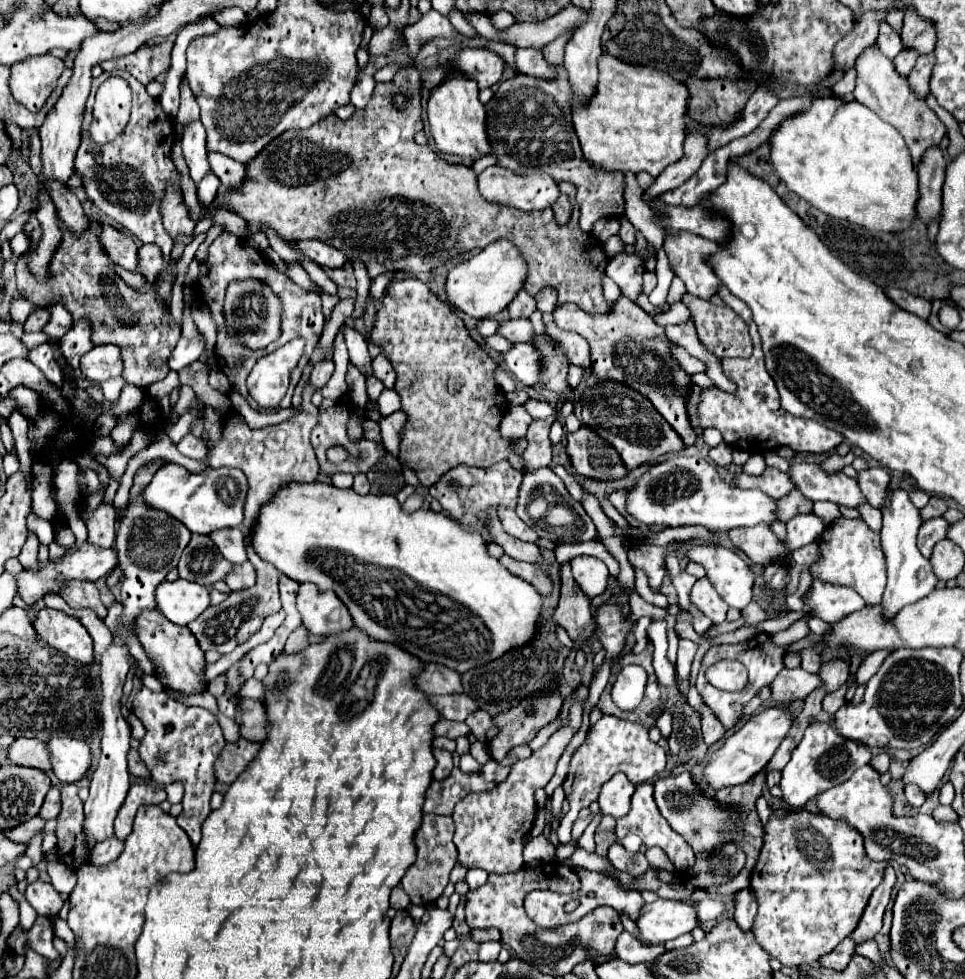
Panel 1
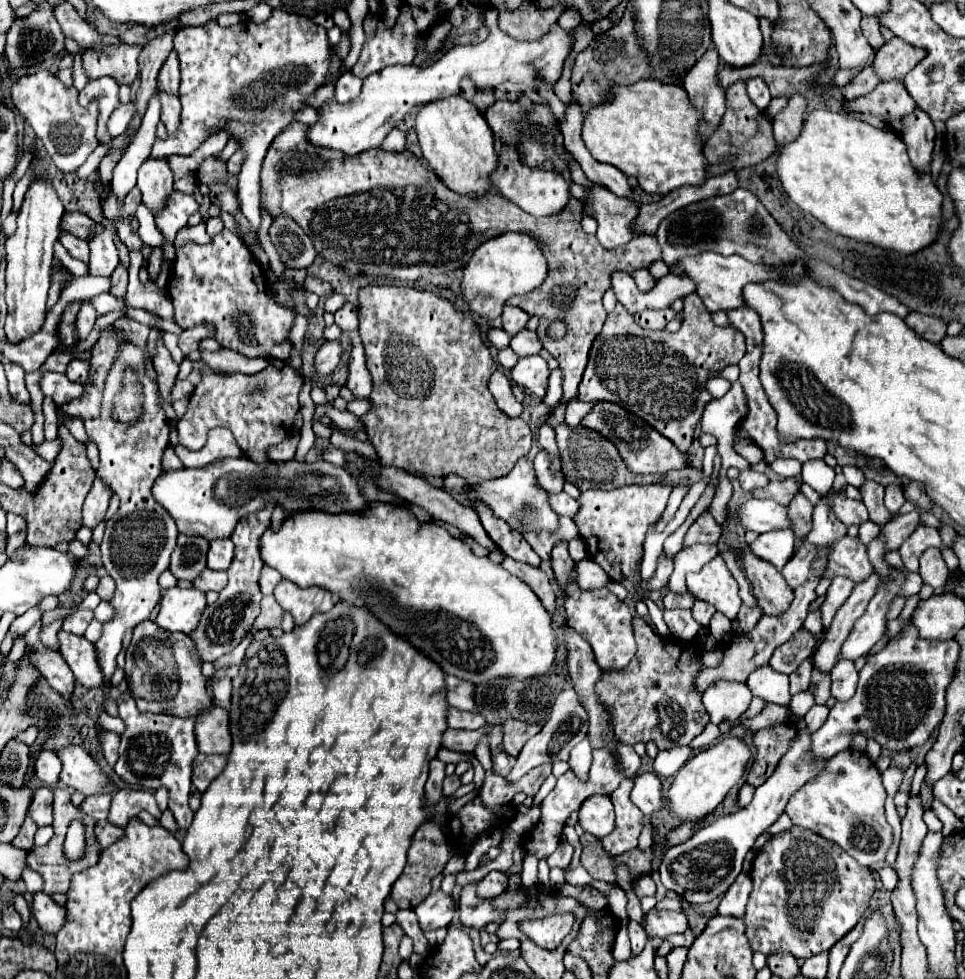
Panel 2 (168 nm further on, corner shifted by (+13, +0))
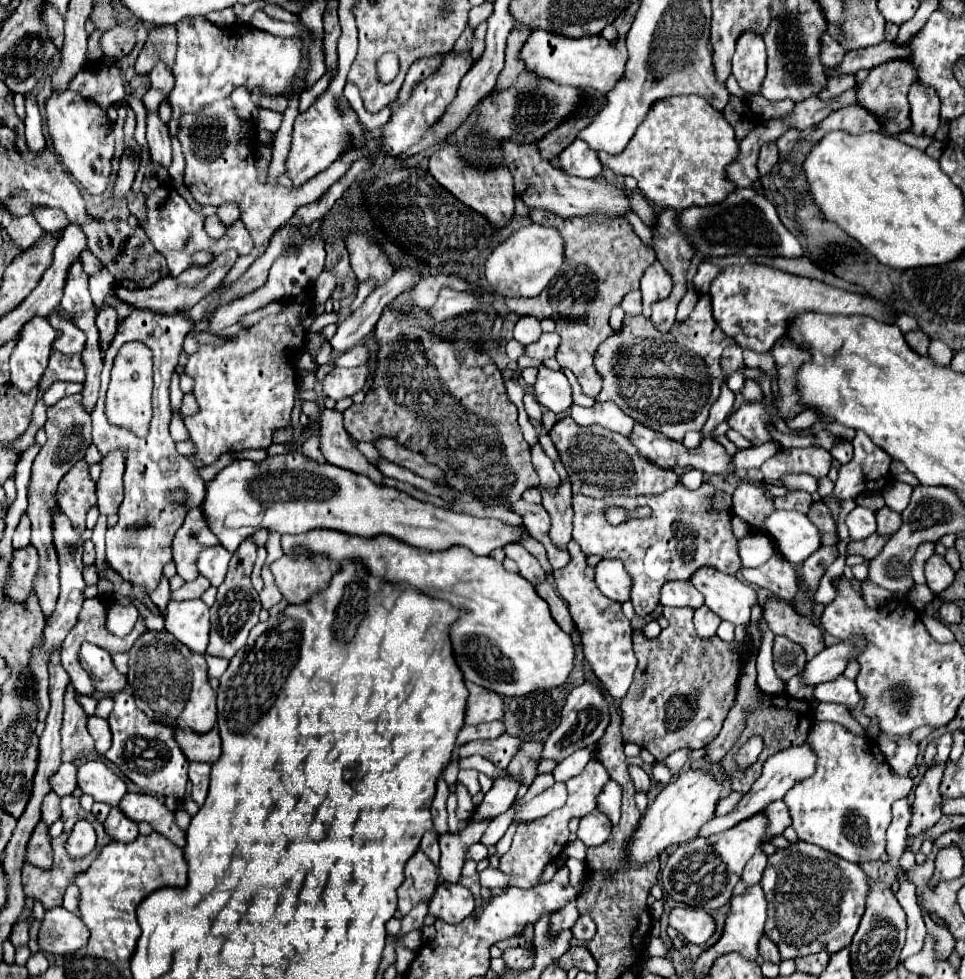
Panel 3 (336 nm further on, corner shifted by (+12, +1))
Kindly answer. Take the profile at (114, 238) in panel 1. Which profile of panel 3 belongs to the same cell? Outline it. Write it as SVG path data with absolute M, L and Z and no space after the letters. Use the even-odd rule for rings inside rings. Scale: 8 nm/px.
M47 207L47 209L35 209L33 215L35 215L37 223L39 223L45 231L49 231L49 233L63 231L63 229L69 225L67 215L65 215L61 209L51 209L51 207Z

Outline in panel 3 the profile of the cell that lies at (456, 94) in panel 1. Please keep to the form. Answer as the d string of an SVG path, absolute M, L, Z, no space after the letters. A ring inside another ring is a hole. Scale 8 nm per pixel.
M443 145L431 159L429 159L429 173L435 177L435 181L445 187L453 197L463 201L469 209L479 211L479 215L487 217L491 225L495 225L495 231L501 231L507 227L515 215L515 189L513 189L513 177L507 167L497 169L475 169L465 163L465 159L457 157L457 147Z

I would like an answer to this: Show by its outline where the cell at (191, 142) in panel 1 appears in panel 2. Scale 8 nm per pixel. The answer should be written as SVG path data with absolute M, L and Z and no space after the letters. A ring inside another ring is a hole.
M160 92L160 100L162 100L162 122L166 126L166 132L170 138L174 138L174 134L178 132L180 126L180 100L178 96L168 96L164 92Z

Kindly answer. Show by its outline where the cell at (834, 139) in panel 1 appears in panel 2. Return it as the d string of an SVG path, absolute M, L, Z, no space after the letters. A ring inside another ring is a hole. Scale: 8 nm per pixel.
M812 110L798 138L776 150L776 174L784 192L800 210L812 214L842 236L882 246L886 250L896 250L902 254L918 252L936 238L942 222L942 194L934 186L930 174L918 174L910 166L902 138L842 112Z

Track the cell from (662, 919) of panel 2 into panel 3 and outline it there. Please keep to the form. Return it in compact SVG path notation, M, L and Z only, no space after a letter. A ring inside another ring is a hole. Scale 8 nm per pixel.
M677 907L669 915L669 925L685 935L689 943L703 945L715 933L715 919L703 909Z

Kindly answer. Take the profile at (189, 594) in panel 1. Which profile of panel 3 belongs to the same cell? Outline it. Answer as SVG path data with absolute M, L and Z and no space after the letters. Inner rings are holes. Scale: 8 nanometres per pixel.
M201 599L169 603L165 627L175 635L177 641L193 649L195 653L205 655L209 645L209 607Z

